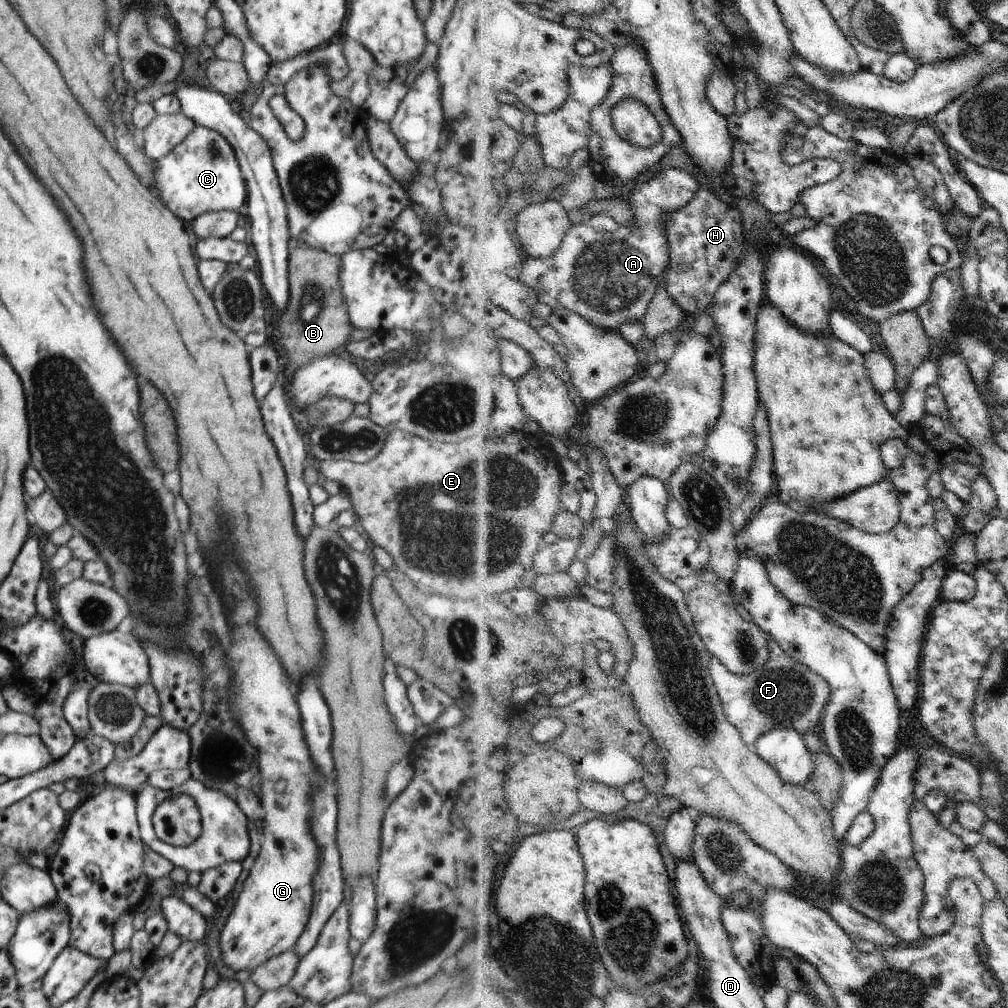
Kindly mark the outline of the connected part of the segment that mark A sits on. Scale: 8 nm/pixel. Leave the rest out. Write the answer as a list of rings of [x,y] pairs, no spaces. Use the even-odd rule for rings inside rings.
[[[666,168],[650,181],[637,186],[630,194],[631,207],[635,211],[635,221],[618,231],[594,229],[590,223],[575,225],[564,240],[560,251],[550,259],[529,258],[520,276],[527,286],[539,291],[541,303],[556,309],[569,309],[580,314],[586,321],[596,327],[607,329],[610,333],[624,334],[627,323],[640,323],[648,315],[652,300],[656,299],[660,290],[660,276],[671,267],[671,240],[668,223],[674,216],[692,203],[699,194],[702,185],[700,180],[686,172],[684,168]]]

